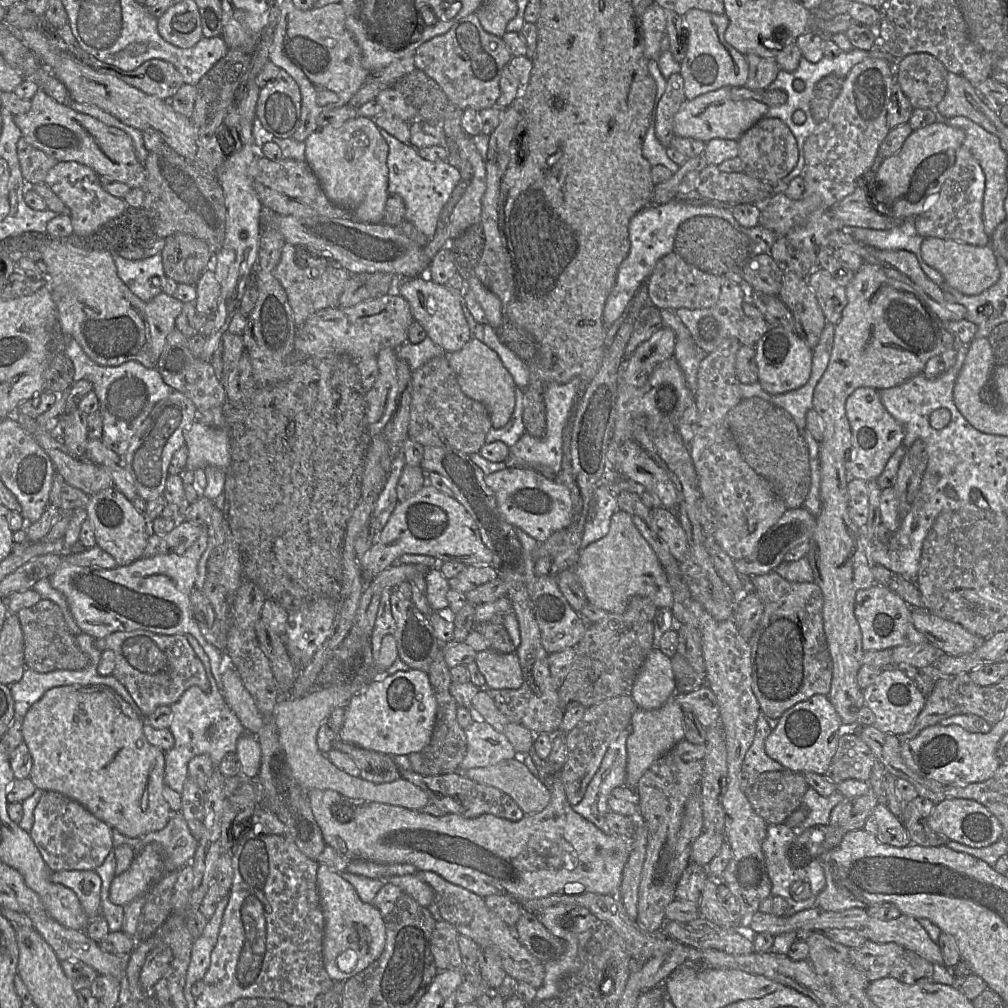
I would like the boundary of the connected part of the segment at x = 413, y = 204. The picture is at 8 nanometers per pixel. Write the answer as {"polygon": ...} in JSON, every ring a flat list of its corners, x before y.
{"polygon":[[380,129,380,133,389,146,387,157,389,193,397,194,403,199,406,208,405,221,412,223,424,235,433,237,440,212,461,179,459,170,447,161,429,161,422,158,418,149,401,142,384,129]]}

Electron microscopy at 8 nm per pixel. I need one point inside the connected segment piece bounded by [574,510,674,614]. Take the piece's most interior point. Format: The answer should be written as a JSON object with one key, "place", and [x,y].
{"place":[622,565]}

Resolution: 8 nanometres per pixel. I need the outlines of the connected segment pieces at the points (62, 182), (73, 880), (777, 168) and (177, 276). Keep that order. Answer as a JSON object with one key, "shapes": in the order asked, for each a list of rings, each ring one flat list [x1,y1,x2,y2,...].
{"shapes":[[[70,161,58,162,47,174,46,184,69,211,73,234,81,237,93,234,107,221,119,216,129,207,121,198,108,193,100,184,99,175,83,164]],[[95,870,53,871,50,879,71,889,90,920,101,915,101,877]],[[763,117,748,130,738,142,738,157,741,159,743,171,758,180,770,185,777,185,795,168,799,151,797,142,789,127,779,118]],[[174,233,165,238,165,246,161,252,164,273,178,284,195,285,197,279,185,269,187,258,195,257,208,262,213,255,216,253,211,253,204,240,185,233]]]}

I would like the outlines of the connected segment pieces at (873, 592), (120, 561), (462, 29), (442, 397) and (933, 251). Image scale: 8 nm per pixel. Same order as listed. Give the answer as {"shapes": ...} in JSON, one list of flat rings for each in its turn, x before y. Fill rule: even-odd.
{"shapes":[[[877,583,868,589,859,590,855,598,854,613,861,629,864,651,893,649,897,646,928,642,913,625,912,609,900,596]],[[110,487,91,495,85,512,93,528,96,545,110,554,118,566,128,565,142,557,150,535,150,522,117,488]],[[472,13,458,20,447,33,435,36,420,45,416,49,413,58,414,66,437,82,446,93,450,103,463,111,468,108,480,111,497,107,497,100,500,96,500,78,503,70,508,66,512,54,502,37,495,36,484,30,477,15]],[[446,356,432,358,413,371,411,382,408,437,424,447,453,448,467,455,478,453,492,428,487,408,467,397,461,390,456,374]],[[927,237,921,243,921,256,929,266,942,274,951,287,965,295,981,294,993,286,1000,276,997,256,990,245,975,246,956,240]]]}

